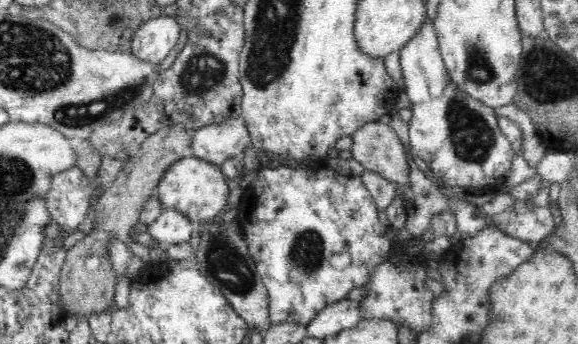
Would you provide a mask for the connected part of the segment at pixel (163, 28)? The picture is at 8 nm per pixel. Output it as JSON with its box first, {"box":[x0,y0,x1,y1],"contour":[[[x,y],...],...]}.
{"box":[130,16,180,65],"contour":[[[162,16],[151,19],[135,31],[130,53],[142,63],[159,65],[175,49],[179,32],[180,26],[174,17]]]}

